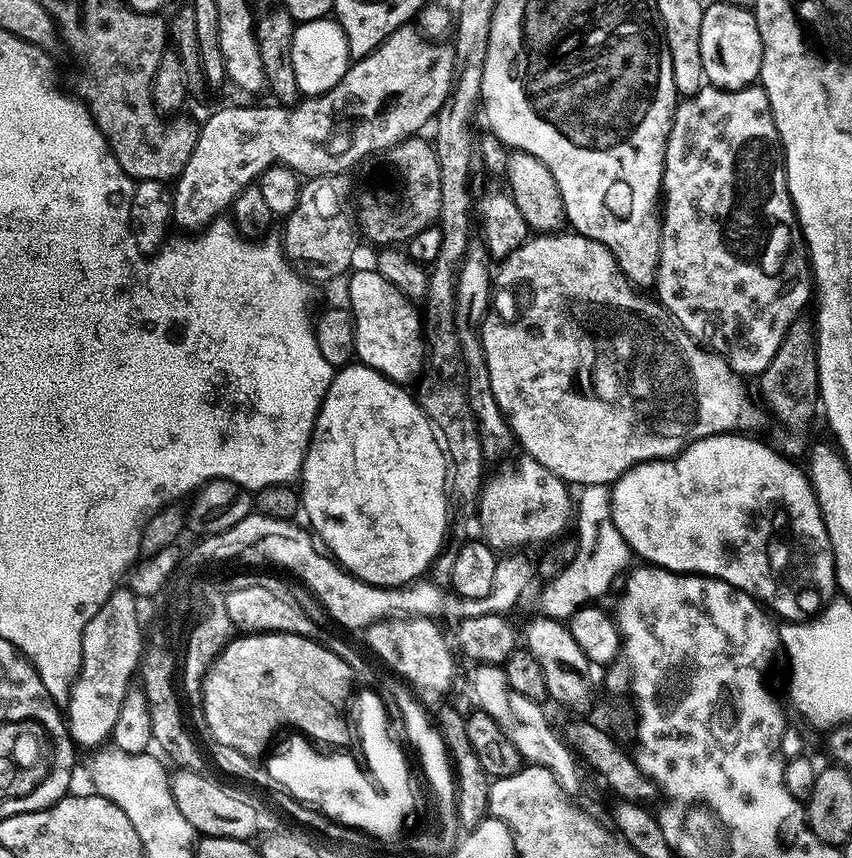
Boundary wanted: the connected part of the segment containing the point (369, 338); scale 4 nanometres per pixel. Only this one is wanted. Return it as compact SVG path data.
M371 267L355 272L347 277L347 307L352 317L352 327L356 330L355 359L387 376L389 380L408 382L404 380L410 379L417 371L416 376L426 364L421 313L417 305L415 308L411 304L413 301L392 285L382 273Z

